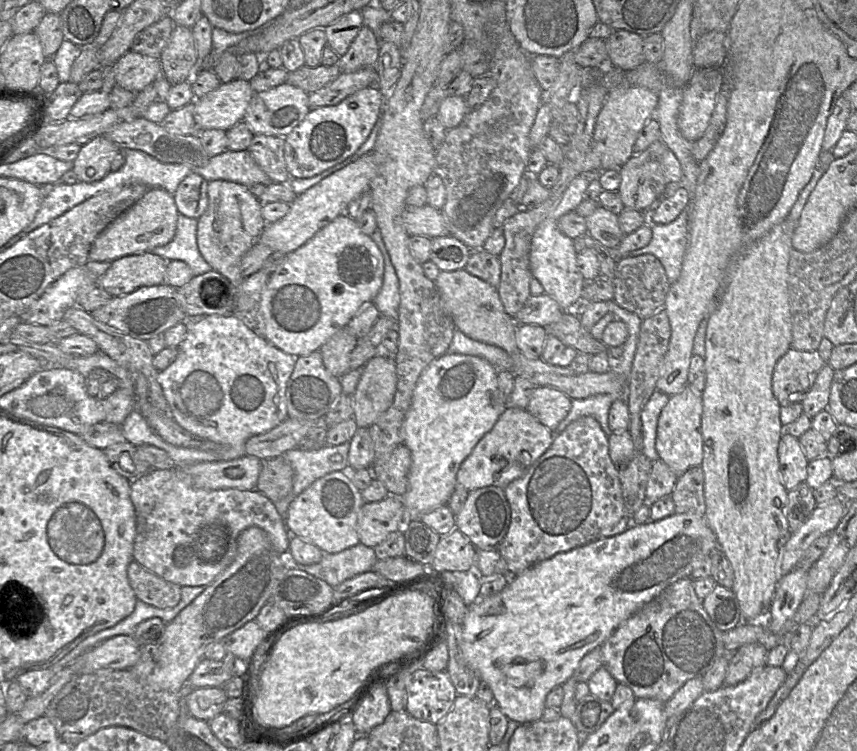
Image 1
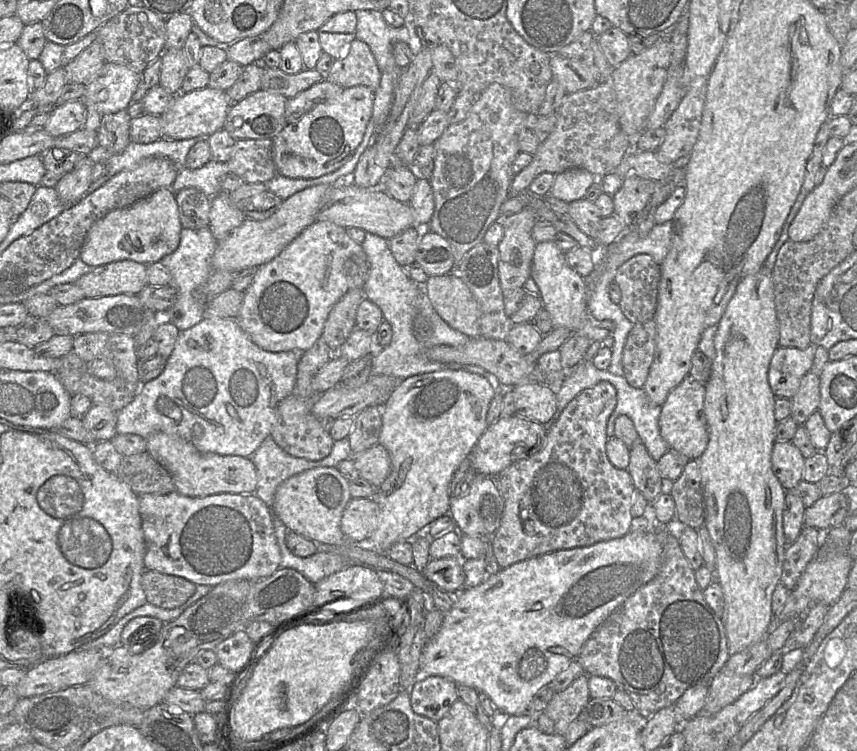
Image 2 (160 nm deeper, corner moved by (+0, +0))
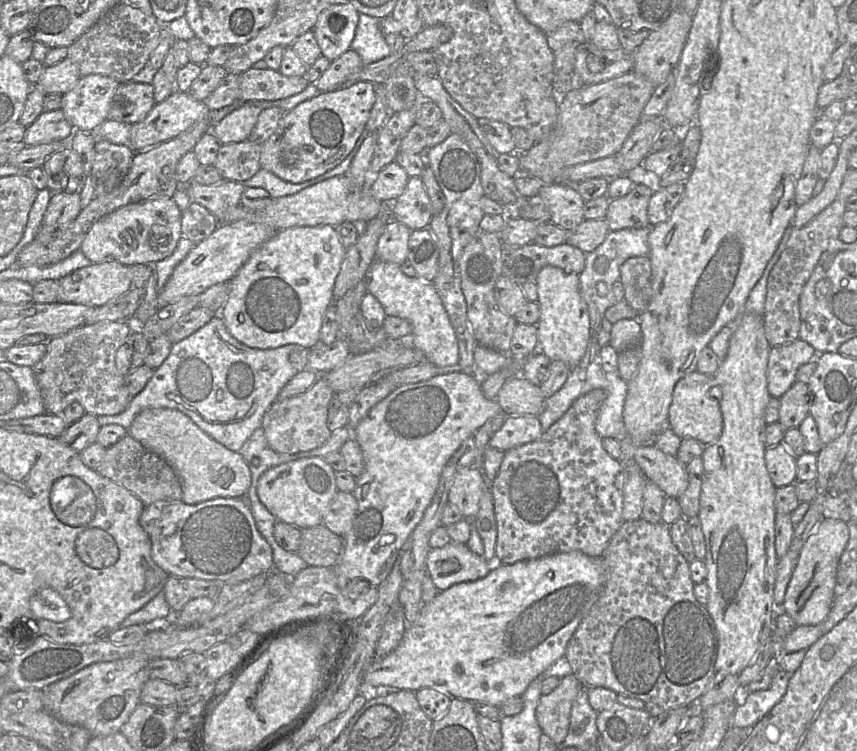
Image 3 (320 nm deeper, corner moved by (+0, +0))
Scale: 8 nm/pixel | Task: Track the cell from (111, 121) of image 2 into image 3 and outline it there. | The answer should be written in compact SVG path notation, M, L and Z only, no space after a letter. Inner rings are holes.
M96 140L91 169L94 197L119 190L128 174L134 154L128 145Z

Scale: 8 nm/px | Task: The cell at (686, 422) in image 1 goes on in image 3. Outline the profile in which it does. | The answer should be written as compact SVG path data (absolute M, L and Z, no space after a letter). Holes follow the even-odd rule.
M697 370L681 378L675 385L672 402L669 407L668 424L673 432L682 438L693 438L707 446L716 442L723 429L723 417L719 401L710 396L710 389L715 386L715 376L709 376L698 372Z

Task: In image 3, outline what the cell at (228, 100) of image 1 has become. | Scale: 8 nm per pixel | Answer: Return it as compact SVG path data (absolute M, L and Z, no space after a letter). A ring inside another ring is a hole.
M174 90L165 100L155 104L144 120L132 124L128 146L134 153L155 147L184 132L196 121L206 118L209 111L203 101L194 99L188 92Z

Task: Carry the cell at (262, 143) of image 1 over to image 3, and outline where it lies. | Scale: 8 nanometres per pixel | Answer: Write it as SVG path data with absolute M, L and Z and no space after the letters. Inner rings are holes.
M250 140L221 144L213 166L223 180L245 182L260 169L262 146Z

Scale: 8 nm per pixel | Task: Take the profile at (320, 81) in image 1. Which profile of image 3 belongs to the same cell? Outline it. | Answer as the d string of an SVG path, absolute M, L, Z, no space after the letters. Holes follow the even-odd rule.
M249 68L240 74L239 101L274 101L303 91L310 82L305 75L286 76L270 68Z

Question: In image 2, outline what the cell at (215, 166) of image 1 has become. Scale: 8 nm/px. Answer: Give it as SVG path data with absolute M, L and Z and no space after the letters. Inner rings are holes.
M209 160L197 169L182 168L173 182L174 193L188 187L195 187L207 197L212 198L221 191L221 178L229 173L227 162Z

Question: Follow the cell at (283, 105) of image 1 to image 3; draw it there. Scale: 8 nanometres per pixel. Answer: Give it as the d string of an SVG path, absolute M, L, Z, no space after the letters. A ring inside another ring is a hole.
M244 102L227 114L215 126L212 126L211 130L208 132L211 132L222 145L245 141L248 139L252 129L254 128L261 111L262 109L258 103Z

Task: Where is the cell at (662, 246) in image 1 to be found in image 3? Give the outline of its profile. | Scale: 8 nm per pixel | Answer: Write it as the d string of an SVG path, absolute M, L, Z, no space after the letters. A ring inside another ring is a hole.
M650 228L642 229L621 229L618 231L609 231L605 240L592 252L586 254L585 268L579 274L580 293L587 304L590 317L590 333L599 335L602 328L602 319L605 316L606 310L617 304L613 292L613 285L620 281L620 267L631 257L648 256L648 234ZM599 282L606 283L608 293L605 296L600 296L597 291Z

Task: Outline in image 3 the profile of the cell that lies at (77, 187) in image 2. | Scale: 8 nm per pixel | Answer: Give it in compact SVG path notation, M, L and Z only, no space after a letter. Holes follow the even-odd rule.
M78 192L53 193L44 213L35 240L48 244L72 223L81 211L81 201Z

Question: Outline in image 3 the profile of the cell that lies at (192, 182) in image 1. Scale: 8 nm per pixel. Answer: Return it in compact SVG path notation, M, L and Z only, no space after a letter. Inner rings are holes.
M191 202L181 212L182 235L194 244L208 237L218 225L216 217L201 204Z

